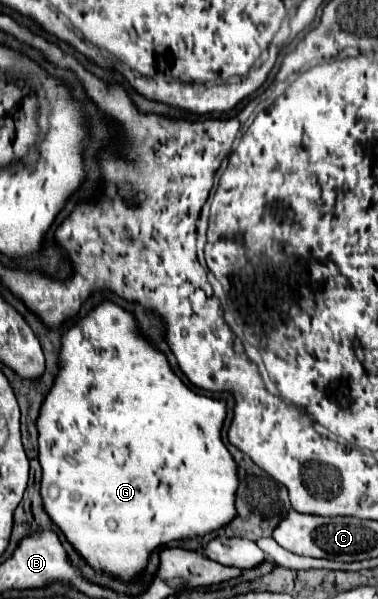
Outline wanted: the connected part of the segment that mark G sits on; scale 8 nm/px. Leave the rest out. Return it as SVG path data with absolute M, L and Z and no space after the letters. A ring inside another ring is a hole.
M104 300L88 316L80 318L76 324L68 328L62 336L62 352L58 374L52 382L50 392L46 394L40 414L36 420L38 428L38 460L42 464L42 482L40 482L40 496L44 504L44 512L56 524L72 548L98 572L108 572L120 582L132 582L140 578L148 566L150 554L168 542L174 540L190 540L190 538L204 538L206 534L224 528L236 518L236 490L238 490L238 466L222 444L222 426L226 420L226 400L210 398L204 394L196 394L190 390L180 376L176 376L170 368L166 354L162 354L146 336L140 334L136 316L126 312L122 306Z

